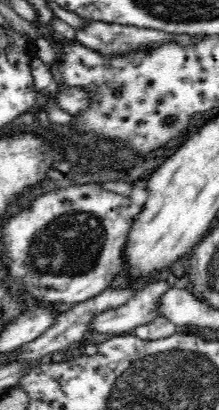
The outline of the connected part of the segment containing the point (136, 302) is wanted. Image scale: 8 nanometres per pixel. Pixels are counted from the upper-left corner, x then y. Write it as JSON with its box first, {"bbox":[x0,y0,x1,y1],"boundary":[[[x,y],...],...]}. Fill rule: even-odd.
{"bbox":[90,281,173,335],"boundary":[[[167,281],[152,282],[139,290],[125,305],[98,313],[90,323],[91,332],[120,335],[148,324],[157,316],[161,316],[158,311],[162,302],[160,299],[169,289],[173,287]]]}

